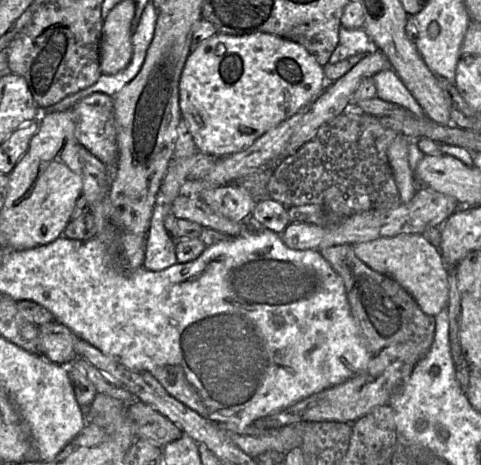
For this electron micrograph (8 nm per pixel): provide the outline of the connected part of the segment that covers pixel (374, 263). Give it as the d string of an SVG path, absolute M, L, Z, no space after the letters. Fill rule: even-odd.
M400 234L353 245L356 256L373 270L398 282L428 315L436 316L449 301L449 268L426 235Z

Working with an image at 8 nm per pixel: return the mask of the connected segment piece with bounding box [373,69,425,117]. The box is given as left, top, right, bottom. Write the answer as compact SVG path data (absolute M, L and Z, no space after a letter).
M392 69L380 71L373 76L376 96L385 102L402 107L416 117L424 117L425 112L409 92L398 74Z

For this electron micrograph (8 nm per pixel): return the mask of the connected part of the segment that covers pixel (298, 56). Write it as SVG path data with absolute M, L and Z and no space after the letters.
M217 32L189 54L179 82L179 107L181 117L187 122L189 131L198 151L208 156L222 158L235 154L252 145L266 132L275 128L315 101L327 87L328 81L325 77L324 67L320 66L315 58L300 44L268 33L253 33L234 36Z

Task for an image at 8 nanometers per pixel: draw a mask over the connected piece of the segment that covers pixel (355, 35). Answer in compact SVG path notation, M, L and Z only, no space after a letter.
M340 27L339 30L339 41L338 45L336 46L335 50L333 51L328 64L335 64L340 61L343 61L344 59L347 59L351 56L354 56L359 53L366 53L369 54L373 50L379 50L375 48L374 43L370 39L370 37L367 35L364 28L358 28L358 29L346 29L344 27Z

